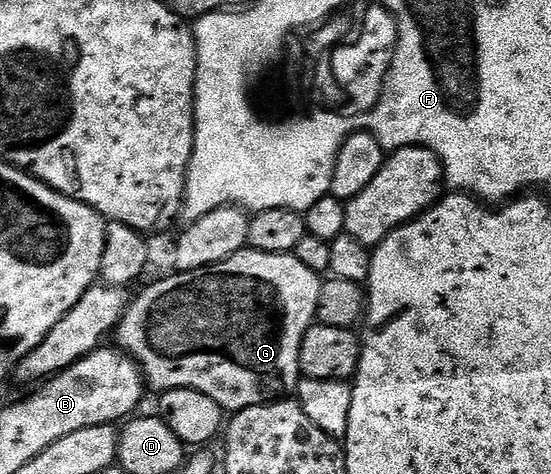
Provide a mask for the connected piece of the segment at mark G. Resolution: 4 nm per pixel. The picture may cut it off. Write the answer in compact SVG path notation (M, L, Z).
M248 246L245 247L244 251L238 252L235 256L226 258L217 264L211 264L193 272L176 272L171 275L144 289L137 300L135 297L129 303L127 318L121 320L114 333L115 347L136 358L137 364L144 369L144 379L149 389L157 388L157 393L163 394L175 388L193 388L210 398L214 398L214 402L218 402L218 406L228 414L241 412L250 406L270 404L281 398L291 397L295 393L296 387L299 386L302 379L300 371L302 338L316 320L318 298L322 294L321 273L310 270L310 266L306 266L306 262L299 260L295 254L259 252L257 248Z

